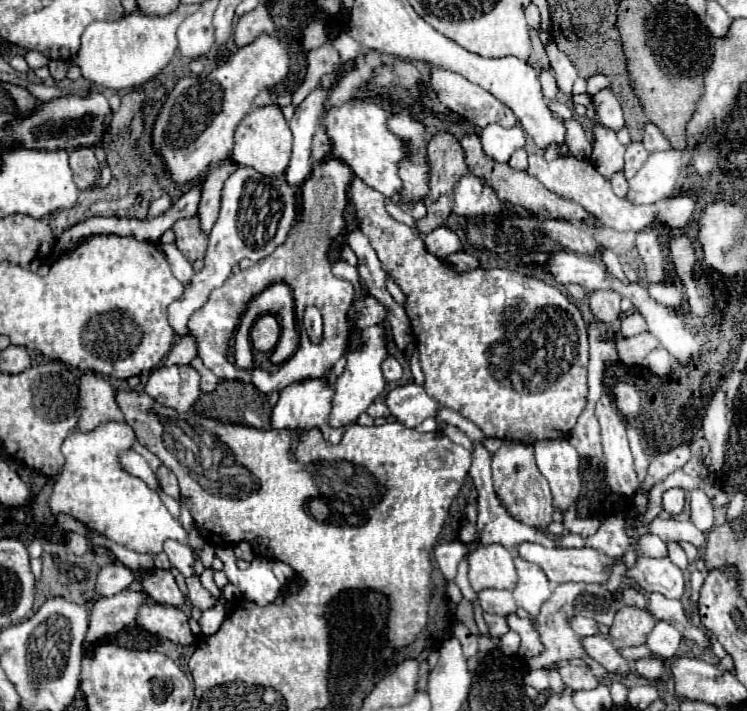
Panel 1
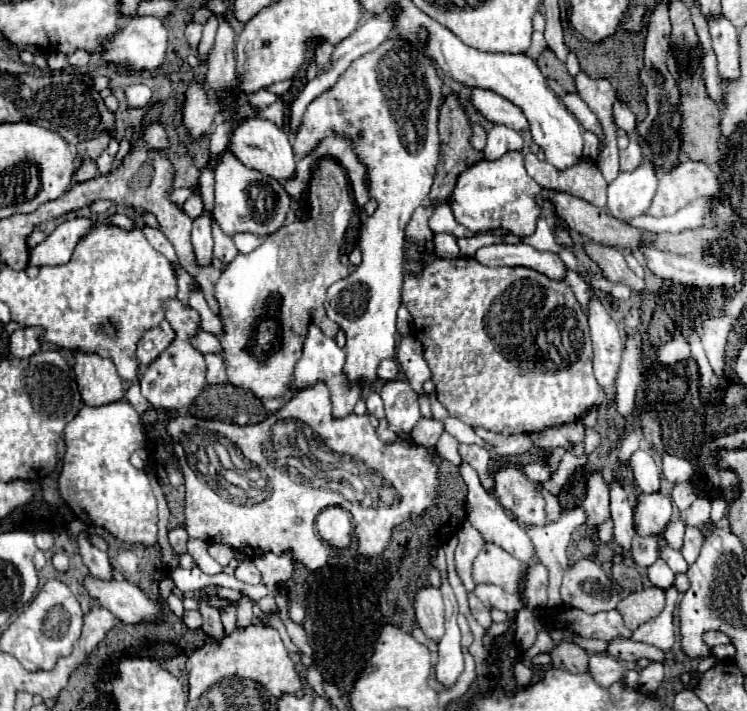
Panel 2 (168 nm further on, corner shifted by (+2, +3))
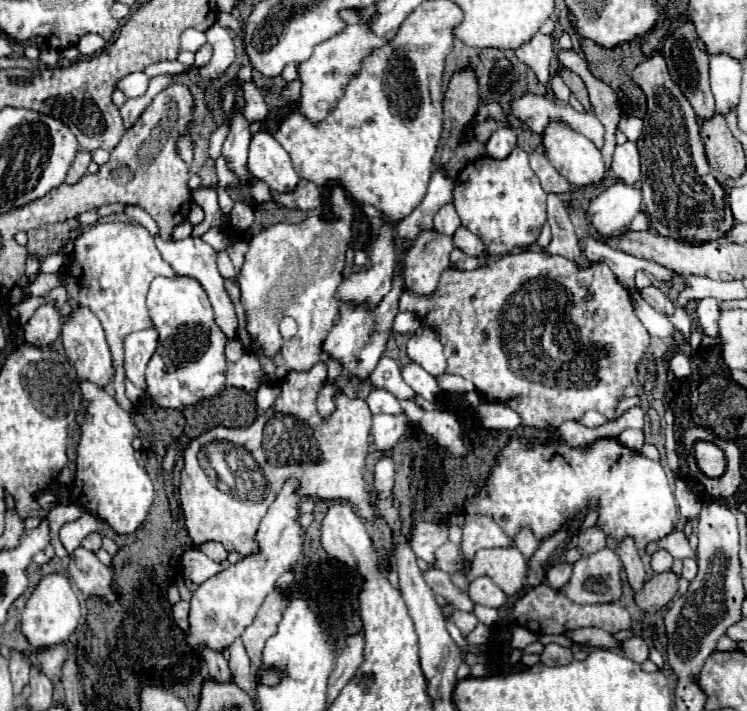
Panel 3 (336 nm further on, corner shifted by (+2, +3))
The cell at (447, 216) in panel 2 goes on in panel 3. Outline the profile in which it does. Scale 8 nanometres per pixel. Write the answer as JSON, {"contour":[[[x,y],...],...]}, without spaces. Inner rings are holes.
{"contour":[[[446,204],[438,210],[438,214],[434,216],[434,230],[446,236],[452,236],[452,232],[456,232],[456,228],[460,228],[460,218],[456,214],[456,208],[452,204]]]}

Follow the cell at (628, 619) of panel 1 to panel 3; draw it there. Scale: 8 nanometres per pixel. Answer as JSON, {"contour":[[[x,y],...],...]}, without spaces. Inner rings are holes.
{"contour":[[[672,572],[654,574],[640,592],[634,594],[636,606],[642,612],[658,612],[662,610],[678,592],[678,576]]]}

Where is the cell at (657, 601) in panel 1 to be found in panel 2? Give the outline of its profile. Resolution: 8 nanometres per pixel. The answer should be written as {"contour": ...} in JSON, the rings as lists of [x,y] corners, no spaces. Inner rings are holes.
{"contour":[[[706,632],[706,634],[704,634],[704,642],[706,642],[708,646],[730,644],[730,636],[726,636],[724,632]]]}

